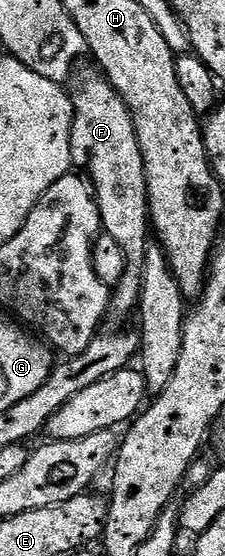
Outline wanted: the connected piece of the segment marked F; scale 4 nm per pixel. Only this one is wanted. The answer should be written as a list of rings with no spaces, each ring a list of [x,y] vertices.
[[[82,66],[69,79],[71,103],[75,109],[75,119],[71,125],[71,161],[76,167],[87,169],[85,174],[95,192],[102,233],[113,236],[113,240],[121,244],[121,252],[127,261],[121,280],[112,289],[106,316],[108,323],[123,324],[139,308],[145,252],[149,245],[147,234],[149,238],[152,233],[145,164],[133,116],[125,100],[111,87],[111,82],[98,66]]]

